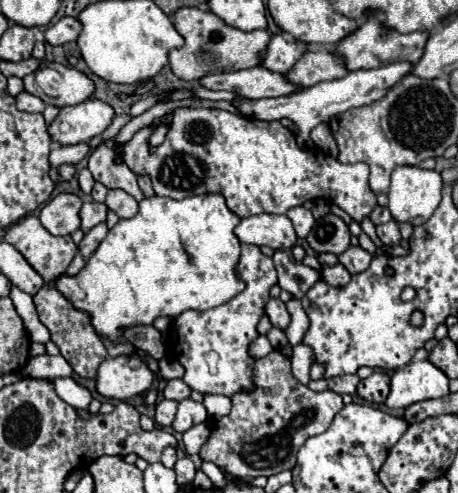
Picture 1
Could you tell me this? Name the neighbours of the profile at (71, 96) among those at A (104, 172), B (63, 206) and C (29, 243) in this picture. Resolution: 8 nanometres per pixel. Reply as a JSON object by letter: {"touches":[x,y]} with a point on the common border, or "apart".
{"A":"apart","B":"apart","C":"apart"}

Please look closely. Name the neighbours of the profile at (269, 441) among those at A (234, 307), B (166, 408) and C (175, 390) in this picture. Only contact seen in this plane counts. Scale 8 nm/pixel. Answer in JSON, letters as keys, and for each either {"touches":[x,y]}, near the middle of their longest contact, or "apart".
{"A":{"touches":[251,380]},"B":"apart","C":"apart"}

